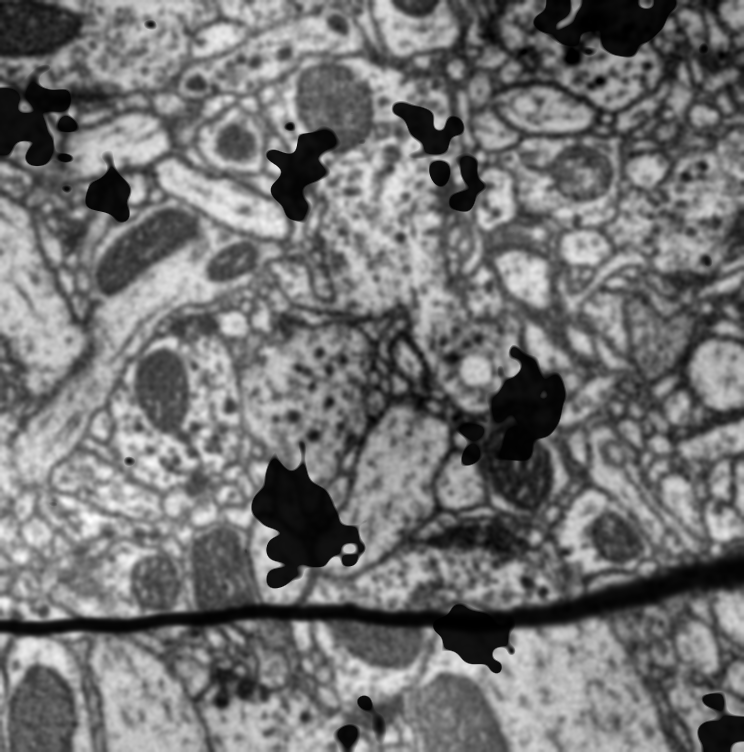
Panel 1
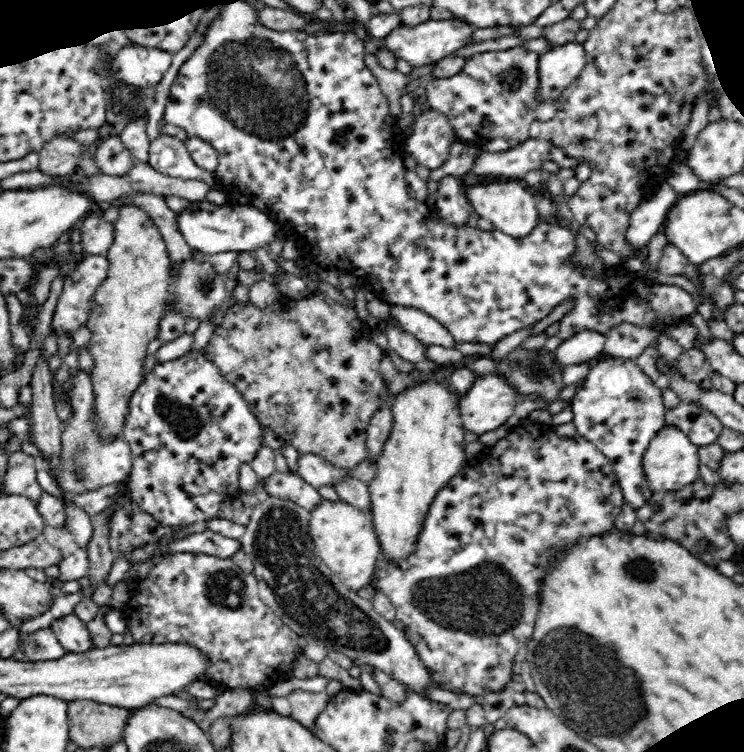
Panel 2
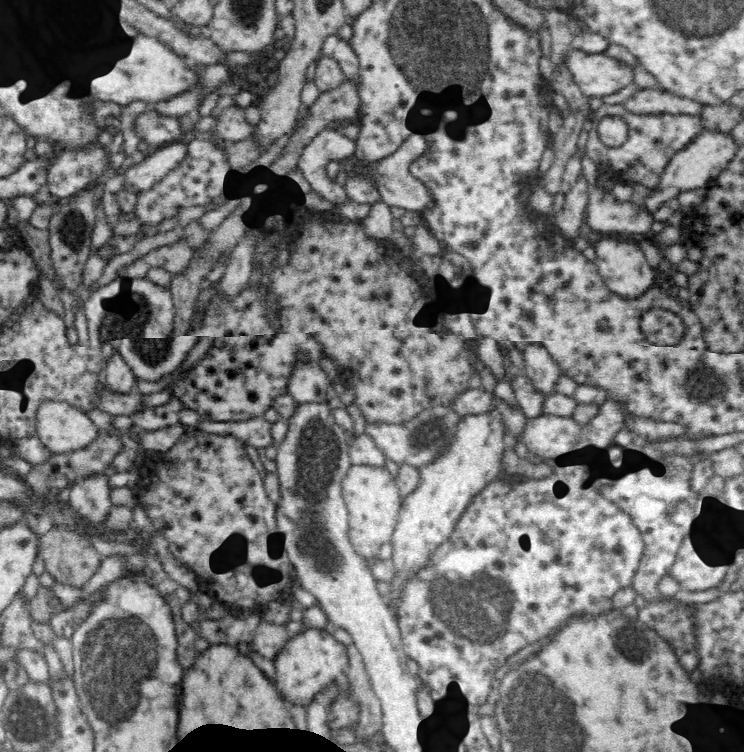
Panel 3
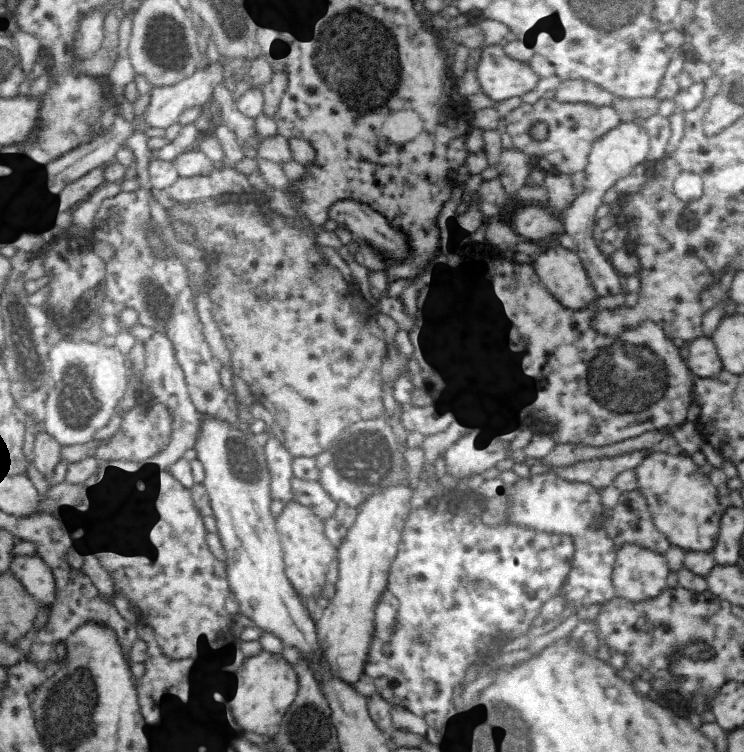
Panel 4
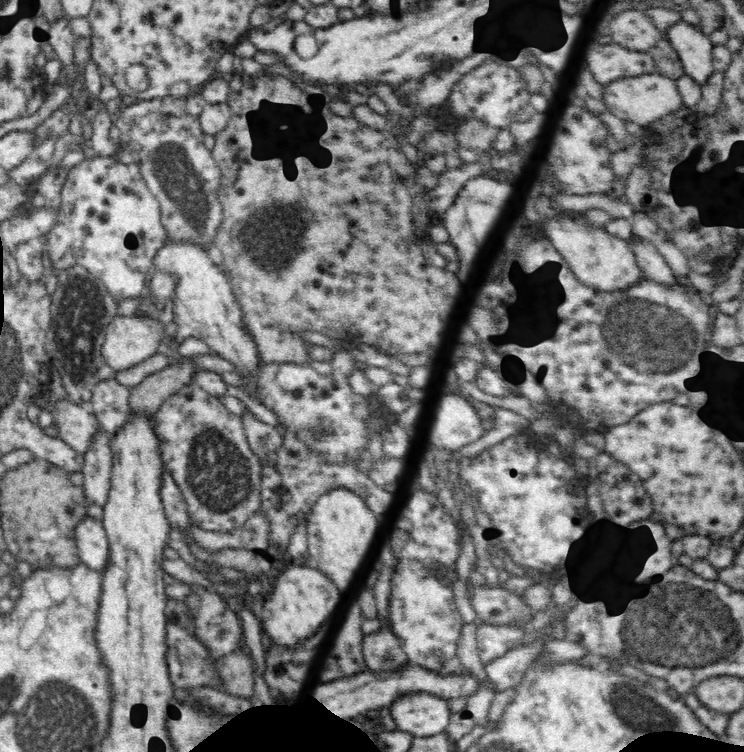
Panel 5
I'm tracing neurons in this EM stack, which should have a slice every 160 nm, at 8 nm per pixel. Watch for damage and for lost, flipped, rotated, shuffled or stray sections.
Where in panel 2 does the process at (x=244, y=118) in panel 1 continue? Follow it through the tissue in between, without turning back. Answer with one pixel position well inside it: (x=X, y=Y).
(x=169, y=156)

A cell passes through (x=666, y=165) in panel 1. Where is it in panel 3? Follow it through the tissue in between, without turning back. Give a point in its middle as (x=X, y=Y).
(x=695, y=166)

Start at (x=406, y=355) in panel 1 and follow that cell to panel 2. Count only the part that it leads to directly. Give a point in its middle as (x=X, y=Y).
(x=415, y=322)

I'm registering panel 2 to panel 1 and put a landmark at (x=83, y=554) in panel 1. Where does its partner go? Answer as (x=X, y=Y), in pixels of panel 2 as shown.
(x=147, y=590)

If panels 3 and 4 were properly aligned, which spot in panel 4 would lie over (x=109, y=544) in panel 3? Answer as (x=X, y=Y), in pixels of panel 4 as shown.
(x=45, y=598)

